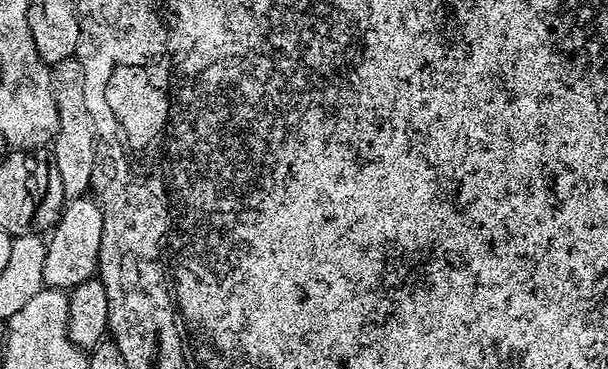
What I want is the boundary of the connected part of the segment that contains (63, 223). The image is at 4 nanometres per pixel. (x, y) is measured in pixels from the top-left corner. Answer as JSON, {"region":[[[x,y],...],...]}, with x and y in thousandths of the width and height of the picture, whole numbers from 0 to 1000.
{"region":[[[140,526],[113,542],[102,566],[102,591],[89,607],[76,648],[74,775],[82,783],[113,783],[156,753],[169,631],[171,588],[160,539]]]}

